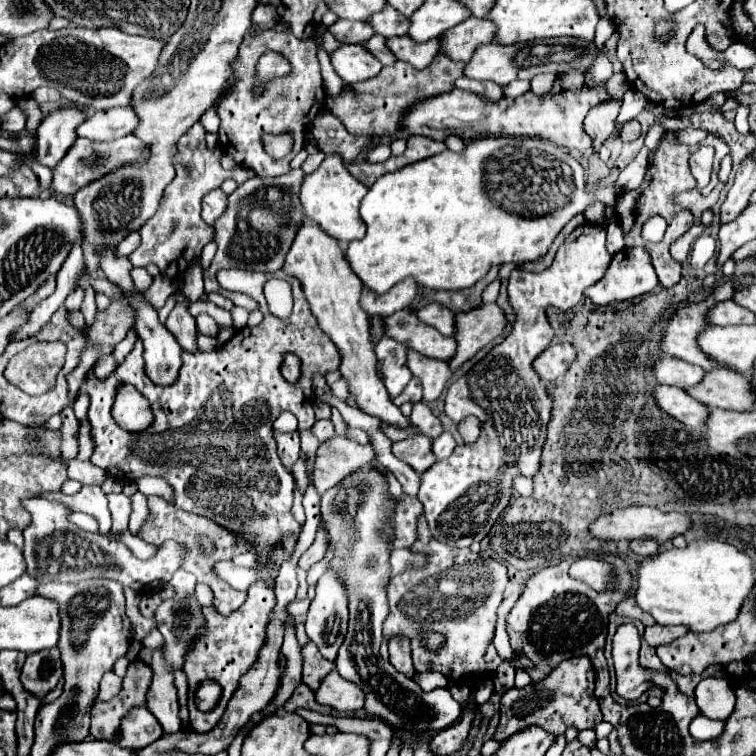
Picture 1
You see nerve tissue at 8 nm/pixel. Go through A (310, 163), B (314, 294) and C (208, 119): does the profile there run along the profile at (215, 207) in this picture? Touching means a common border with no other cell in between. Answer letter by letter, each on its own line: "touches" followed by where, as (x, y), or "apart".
A: apart
B: apart
C: apart

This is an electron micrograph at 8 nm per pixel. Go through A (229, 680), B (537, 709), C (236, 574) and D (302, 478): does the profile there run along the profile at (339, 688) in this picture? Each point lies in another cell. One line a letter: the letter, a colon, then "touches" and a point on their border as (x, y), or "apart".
A: apart
B: apart
C: apart
D: apart

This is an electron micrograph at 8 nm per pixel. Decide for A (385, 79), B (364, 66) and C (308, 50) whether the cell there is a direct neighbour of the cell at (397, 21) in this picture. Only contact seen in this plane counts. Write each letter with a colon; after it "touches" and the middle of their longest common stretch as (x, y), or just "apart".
A: apart
B: apart
C: apart

